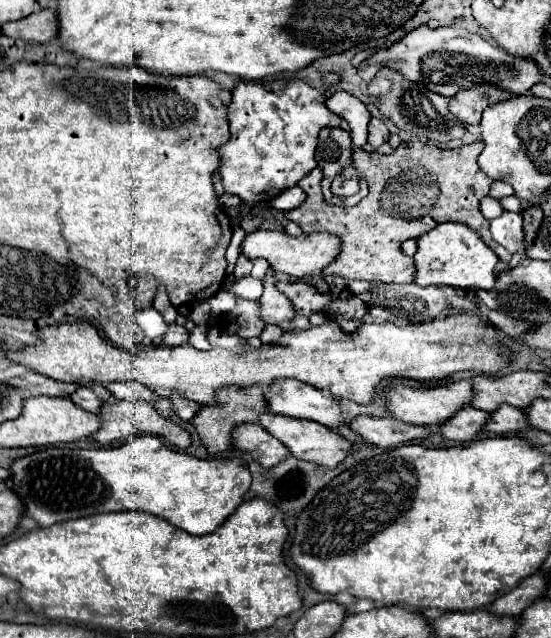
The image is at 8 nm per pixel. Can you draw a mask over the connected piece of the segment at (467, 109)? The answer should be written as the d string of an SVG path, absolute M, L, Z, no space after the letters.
M491 84L461 88L453 98L449 98L449 112L455 118L459 118L465 126L477 126L485 108L509 98L509 92L495 88Z

